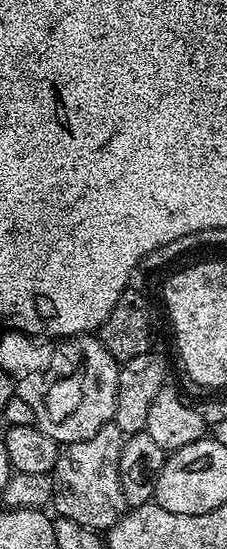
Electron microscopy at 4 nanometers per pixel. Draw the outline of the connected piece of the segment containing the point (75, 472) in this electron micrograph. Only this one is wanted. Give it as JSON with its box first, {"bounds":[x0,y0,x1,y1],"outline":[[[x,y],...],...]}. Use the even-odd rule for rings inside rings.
{"bounds":[50,422,128,530],"outline":[[[114,422],[101,426],[97,434],[81,442],[62,445],[55,463],[53,494],[50,507],[56,517],[81,522],[96,530],[112,528],[128,511],[125,494],[121,494],[119,459],[125,437]]]}

